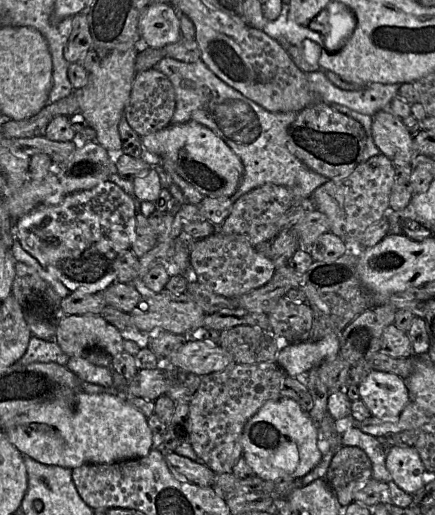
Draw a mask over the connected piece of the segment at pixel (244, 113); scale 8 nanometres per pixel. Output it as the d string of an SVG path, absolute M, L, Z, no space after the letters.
M164 57L153 68L165 74L174 87L176 107L171 124L196 121L212 130L240 158L244 173L231 196L233 203L242 195L269 183L285 186L296 199L303 200L329 180L308 168L288 148L288 128L296 118L296 112L264 109L222 81L201 59L186 63Z

